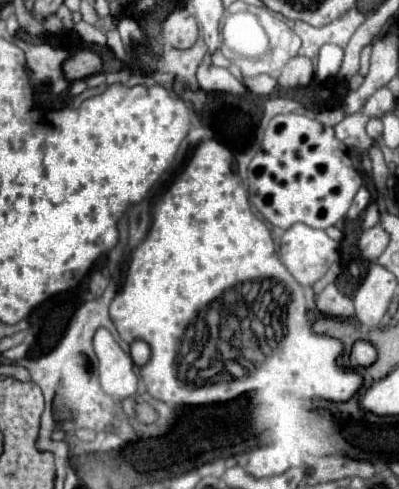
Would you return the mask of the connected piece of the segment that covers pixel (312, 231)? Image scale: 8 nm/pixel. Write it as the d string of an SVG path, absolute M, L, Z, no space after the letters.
M294 224L280 238L282 262L302 286L312 286L326 274L330 264L340 258L338 248L340 244L324 230L306 224Z

